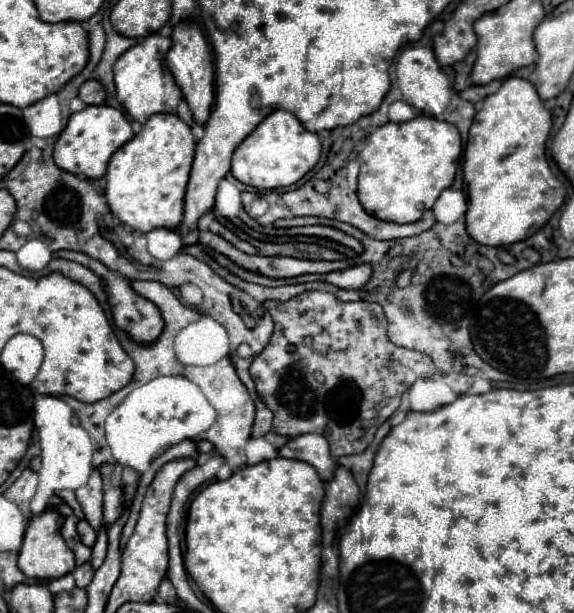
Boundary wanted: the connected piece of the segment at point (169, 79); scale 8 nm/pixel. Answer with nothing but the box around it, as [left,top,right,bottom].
[114,33,182,123]

